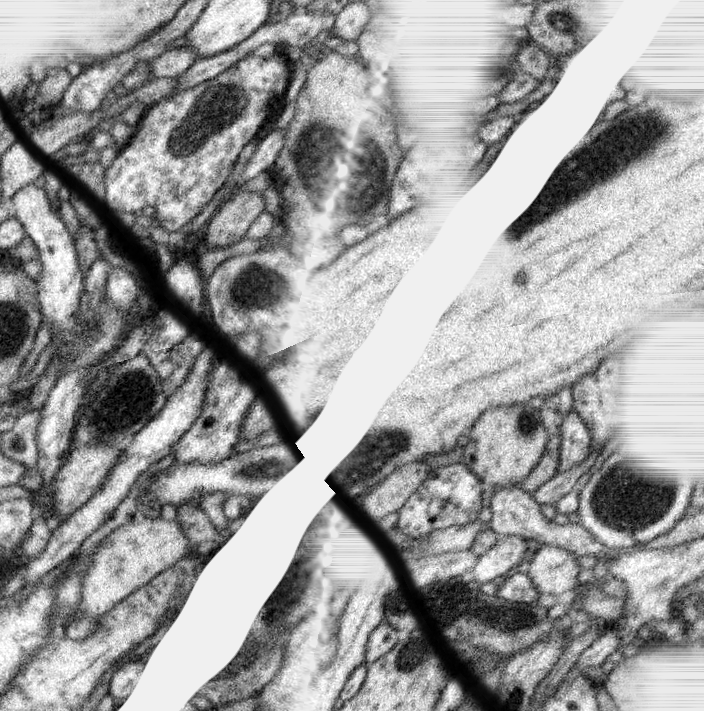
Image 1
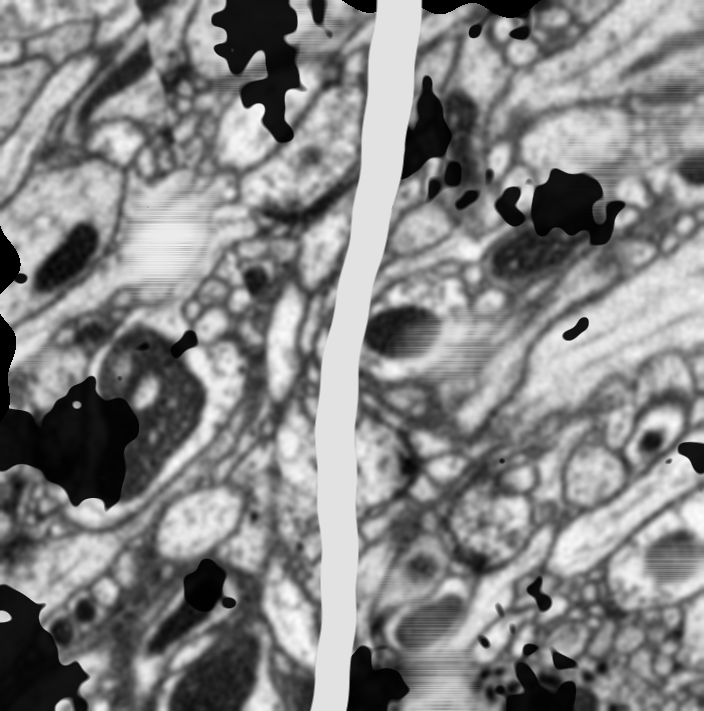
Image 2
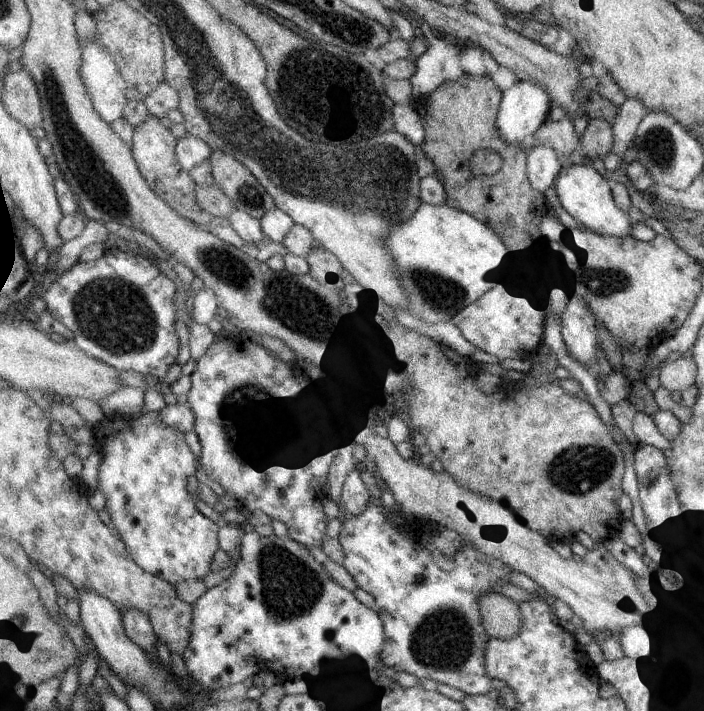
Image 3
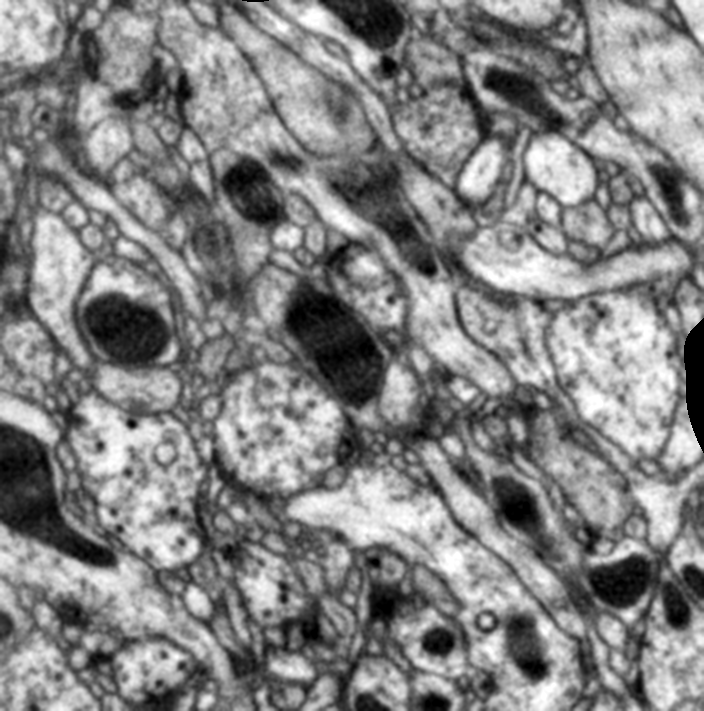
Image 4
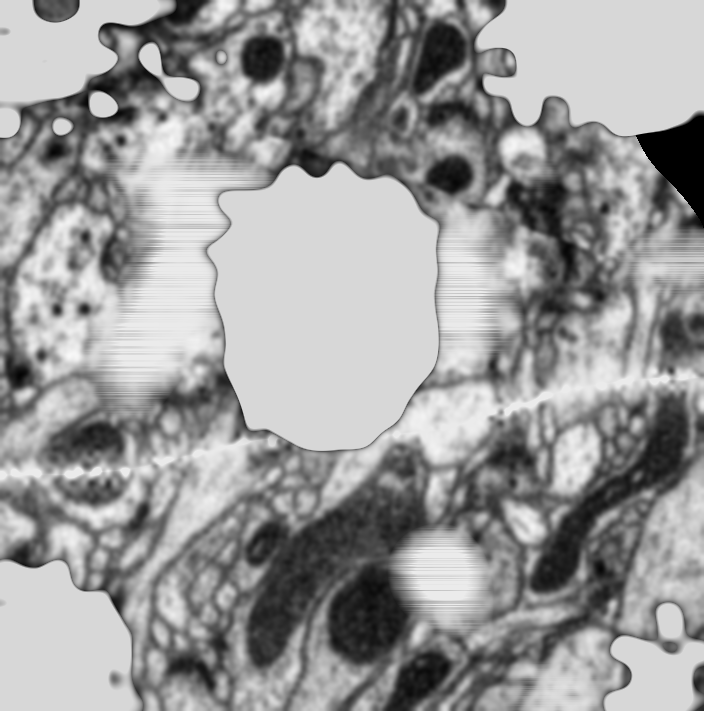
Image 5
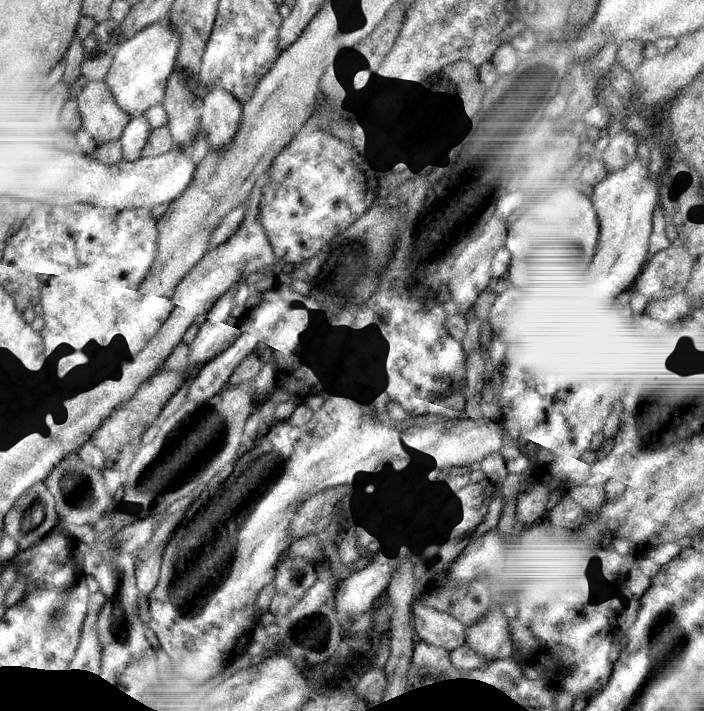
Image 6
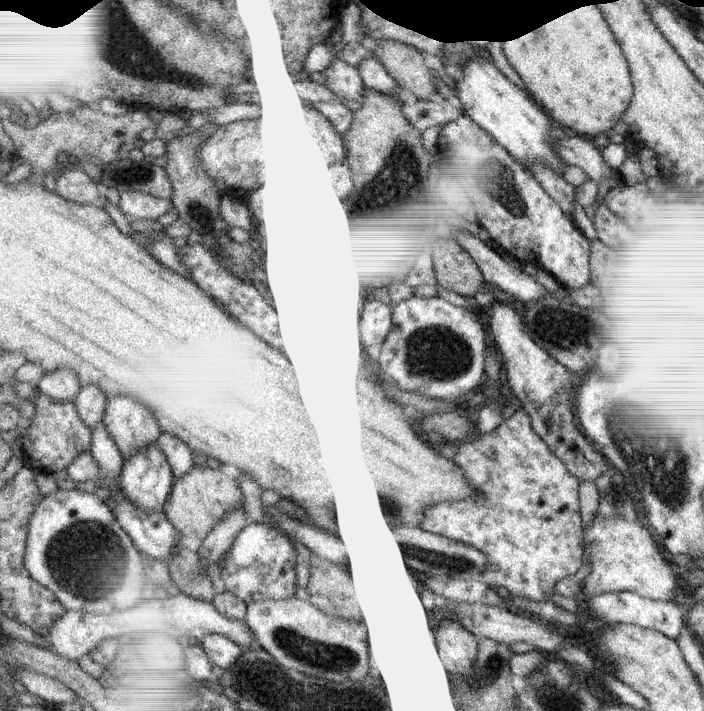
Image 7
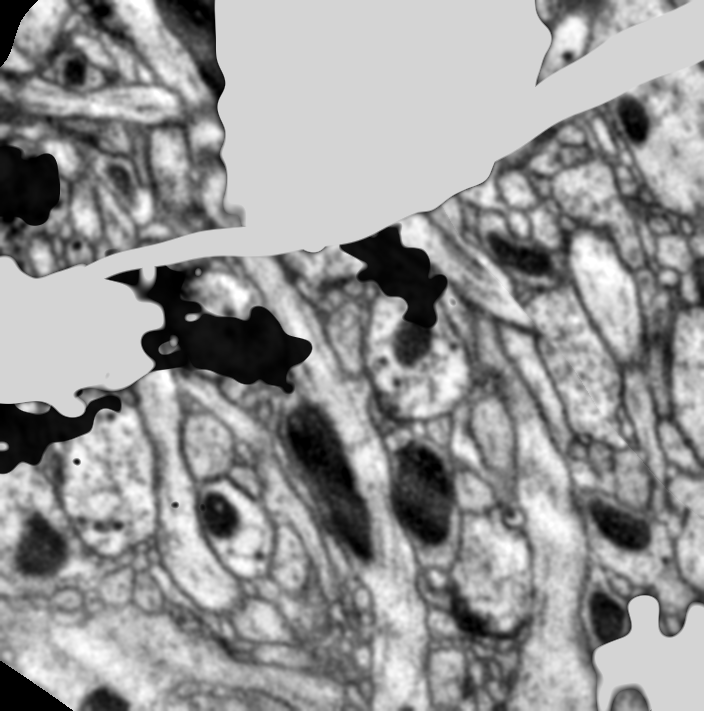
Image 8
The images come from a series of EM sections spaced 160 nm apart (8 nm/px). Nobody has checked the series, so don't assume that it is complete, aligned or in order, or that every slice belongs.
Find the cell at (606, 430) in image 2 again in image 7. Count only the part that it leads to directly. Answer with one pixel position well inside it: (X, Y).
(177, 453)

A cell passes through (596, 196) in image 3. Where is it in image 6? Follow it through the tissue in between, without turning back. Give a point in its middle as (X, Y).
(137, 80)

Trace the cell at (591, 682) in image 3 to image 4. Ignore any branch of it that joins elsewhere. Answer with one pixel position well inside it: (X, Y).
(538, 671)

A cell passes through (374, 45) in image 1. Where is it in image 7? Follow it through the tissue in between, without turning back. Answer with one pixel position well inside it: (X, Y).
(251, 153)

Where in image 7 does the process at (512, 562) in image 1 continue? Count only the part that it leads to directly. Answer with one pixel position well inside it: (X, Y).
(223, 652)

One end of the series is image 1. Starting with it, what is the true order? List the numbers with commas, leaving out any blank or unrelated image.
1, 7, 2, 8, 6, 4, 5, 3

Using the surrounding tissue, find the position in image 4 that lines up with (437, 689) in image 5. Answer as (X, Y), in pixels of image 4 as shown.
(372, 5)

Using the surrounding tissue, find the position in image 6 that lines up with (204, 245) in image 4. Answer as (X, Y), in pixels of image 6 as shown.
(485, 167)

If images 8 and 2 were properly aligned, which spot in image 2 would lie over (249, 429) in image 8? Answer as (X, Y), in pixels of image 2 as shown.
(569, 441)

